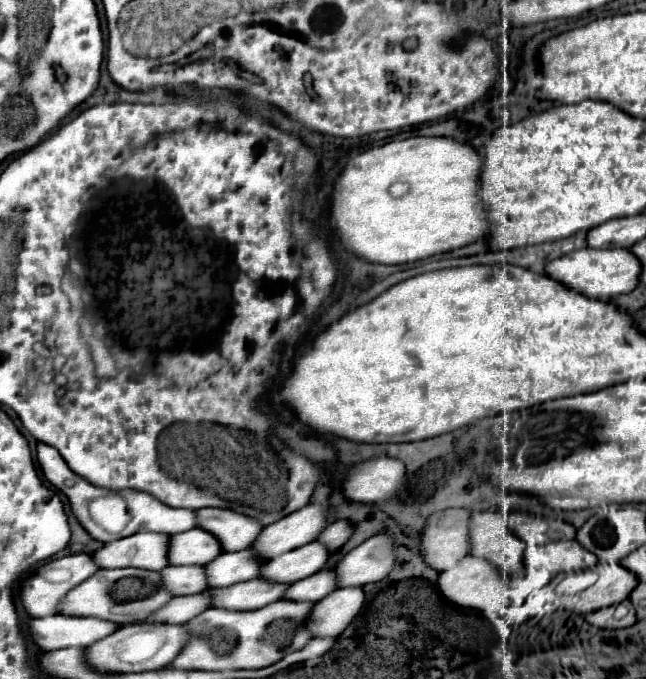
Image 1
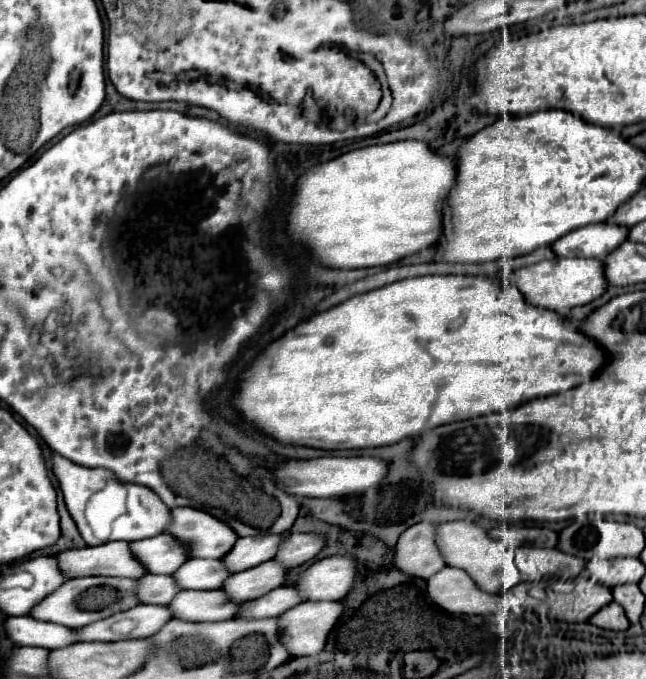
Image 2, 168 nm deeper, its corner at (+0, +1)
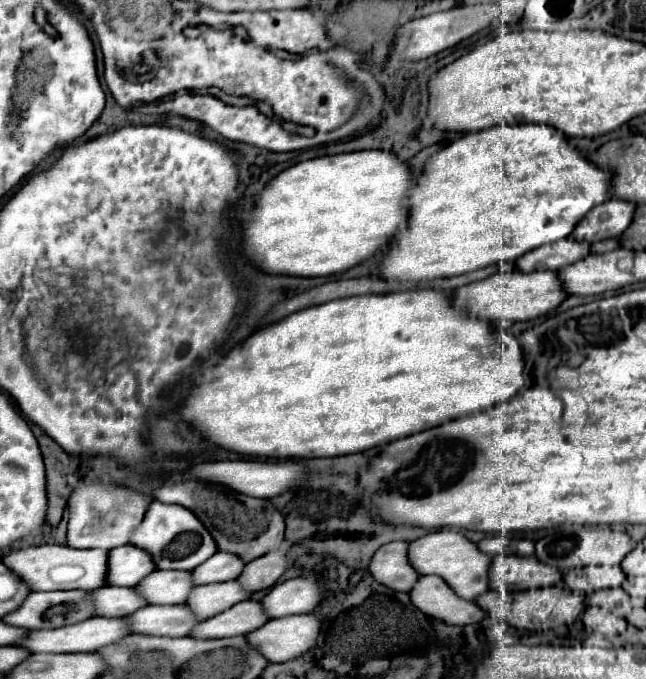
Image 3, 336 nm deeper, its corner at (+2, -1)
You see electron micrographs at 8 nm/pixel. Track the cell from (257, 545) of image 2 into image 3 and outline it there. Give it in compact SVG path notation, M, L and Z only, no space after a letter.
M218 551L216 555L212 555L208 561L204 561L202 565L198 565L198 567L192 571L194 585L222 583L222 581L236 579L236 577L240 577L240 573L244 571L244 567L246 567L246 561L240 559L238 555Z

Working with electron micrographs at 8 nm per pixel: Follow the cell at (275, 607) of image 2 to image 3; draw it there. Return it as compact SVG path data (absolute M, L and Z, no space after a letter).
M246 599L242 603L236 603L228 611L202 621L190 635L200 637L200 639L222 639L222 637L234 637L234 635L248 635L260 629L266 621L268 619L264 615L264 609L260 607L260 601Z

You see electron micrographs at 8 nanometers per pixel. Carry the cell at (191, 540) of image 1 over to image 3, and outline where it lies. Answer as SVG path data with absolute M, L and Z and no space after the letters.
M122 545L110 551L108 559L108 585L134 587L156 569L148 551L140 551L132 545Z

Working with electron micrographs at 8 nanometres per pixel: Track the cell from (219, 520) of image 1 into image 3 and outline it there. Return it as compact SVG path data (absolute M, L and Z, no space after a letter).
M152 501L144 521L132 533L130 541L132 545L146 549L154 557L158 569L192 571L218 551L214 537L208 533L208 529L192 511L184 509L182 505L166 505L160 501Z

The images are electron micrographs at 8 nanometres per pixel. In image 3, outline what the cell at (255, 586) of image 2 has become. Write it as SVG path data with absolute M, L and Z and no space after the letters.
M232 579L224 583L210 583L196 587L186 603L192 607L196 617L204 621L250 597L252 593L246 591L238 579Z

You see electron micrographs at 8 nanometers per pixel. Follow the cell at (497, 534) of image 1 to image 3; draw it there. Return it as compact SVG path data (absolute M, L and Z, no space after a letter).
M450 529L428 533L410 543L410 563L420 575L440 575L462 599L474 601L478 595L490 589L490 565L492 557L482 553L466 535Z

